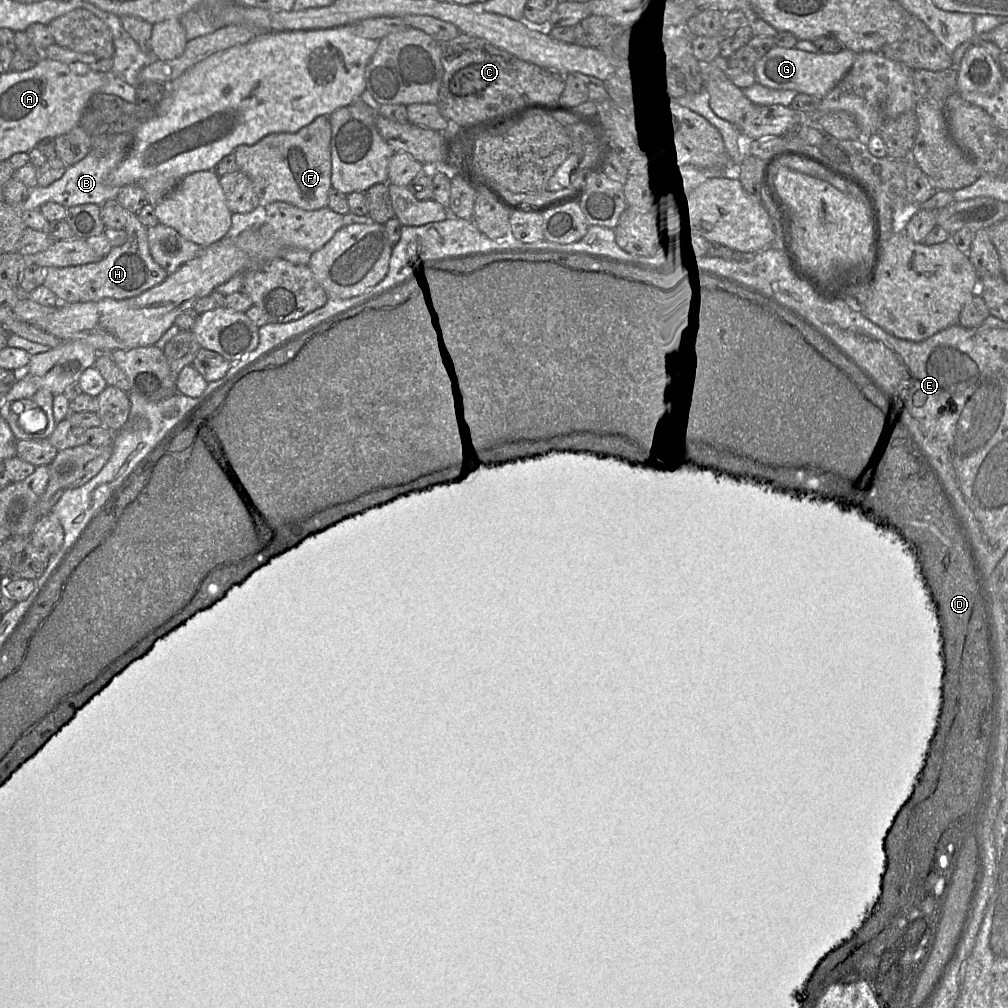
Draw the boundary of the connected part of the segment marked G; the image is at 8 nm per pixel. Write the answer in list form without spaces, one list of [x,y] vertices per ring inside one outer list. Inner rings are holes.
[[[774,47],[756,64],[753,70],[757,82],[775,90],[794,90],[819,98],[826,96],[853,66],[856,54],[844,49],[835,54],[808,53],[795,48]]]

